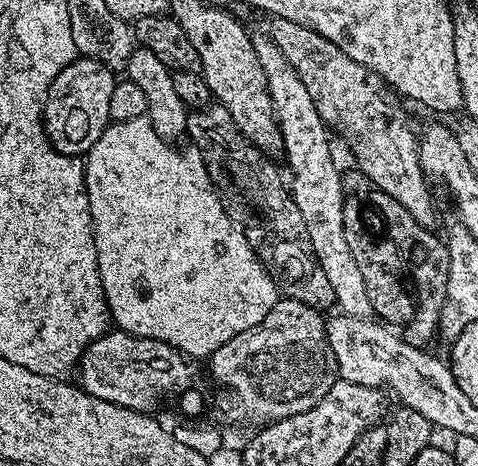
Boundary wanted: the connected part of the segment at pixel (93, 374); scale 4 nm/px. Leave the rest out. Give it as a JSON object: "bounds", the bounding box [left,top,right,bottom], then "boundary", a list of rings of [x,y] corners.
{"bounds":[75,330,154,410],"boundary":[[[109,330],[79,353],[75,368],[81,392],[122,408],[136,410],[145,403],[145,388],[154,371],[154,362],[147,341],[131,336],[128,332]]]}

